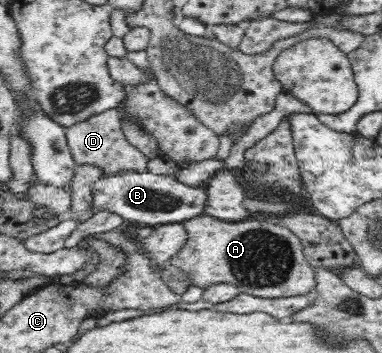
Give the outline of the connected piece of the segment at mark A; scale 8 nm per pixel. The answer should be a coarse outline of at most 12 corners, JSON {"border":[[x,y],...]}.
{"border":[[259,219],[182,222],[168,263],[204,290],[314,292],[299,238]]}

